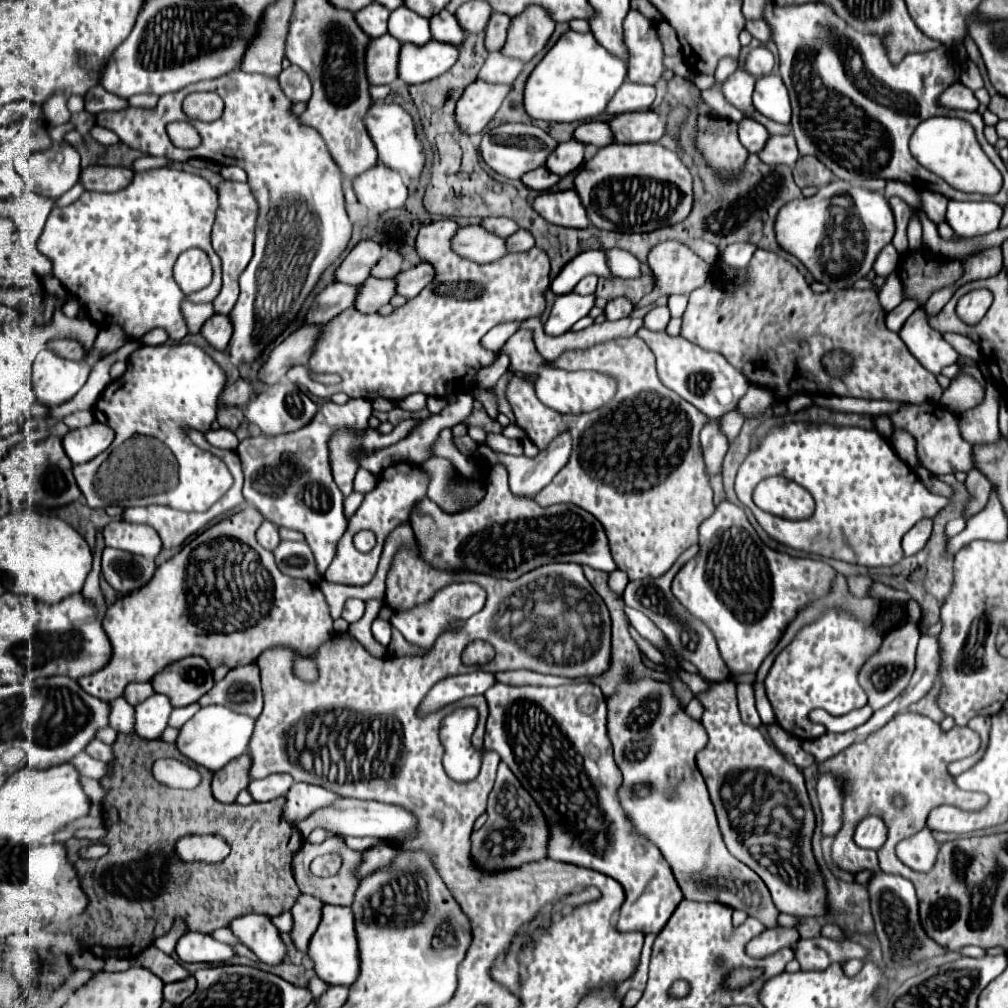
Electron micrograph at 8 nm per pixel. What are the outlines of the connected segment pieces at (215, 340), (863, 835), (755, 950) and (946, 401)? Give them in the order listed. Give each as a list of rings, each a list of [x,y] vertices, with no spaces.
[[[212,315],[200,333],[208,339],[208,343],[212,347],[216,347],[218,351],[226,351],[226,347],[230,345],[230,339],[232,339],[230,317],[228,315]]]
[[[866,815],[854,831],[854,841],[862,849],[880,849],[886,841],[886,825],[880,817]]]
[[[772,927],[770,931],[764,931],[762,935],[754,937],[748,943],[746,953],[750,957],[766,957],[782,947],[792,947],[798,939],[800,935],[796,927]]]
[[[958,375],[944,391],[942,405],[952,413],[964,413],[980,405],[982,399],[984,399],[984,389],[980,387],[980,383],[968,375]]]

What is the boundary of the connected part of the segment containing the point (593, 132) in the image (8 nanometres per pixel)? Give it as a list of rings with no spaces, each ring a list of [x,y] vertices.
[[[590,121],[590,123],[582,123],[576,131],[574,131],[574,139],[580,143],[592,143],[596,147],[606,147],[610,143],[614,143],[614,133],[610,129],[608,123],[602,121]]]

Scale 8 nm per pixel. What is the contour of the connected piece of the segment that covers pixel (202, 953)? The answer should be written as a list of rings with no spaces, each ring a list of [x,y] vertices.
[[[188,931],[178,939],[178,957],[186,963],[224,963],[236,957],[236,951],[210,935]]]

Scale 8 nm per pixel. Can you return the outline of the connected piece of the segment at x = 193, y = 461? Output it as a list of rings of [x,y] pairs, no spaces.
[[[194,343],[143,345],[142,349],[134,351],[128,359],[126,373],[112,381],[94,405],[96,420],[114,429],[114,443],[106,453],[90,461],[90,465],[74,467],[74,477],[86,499],[86,505],[92,509],[104,509],[108,505],[126,509],[154,503],[182,511],[210,509],[232,487],[232,475],[218,457],[202,451],[190,439],[186,439],[180,427],[192,427],[198,431],[210,429],[210,423],[216,419],[216,401],[224,381],[224,371]]]

